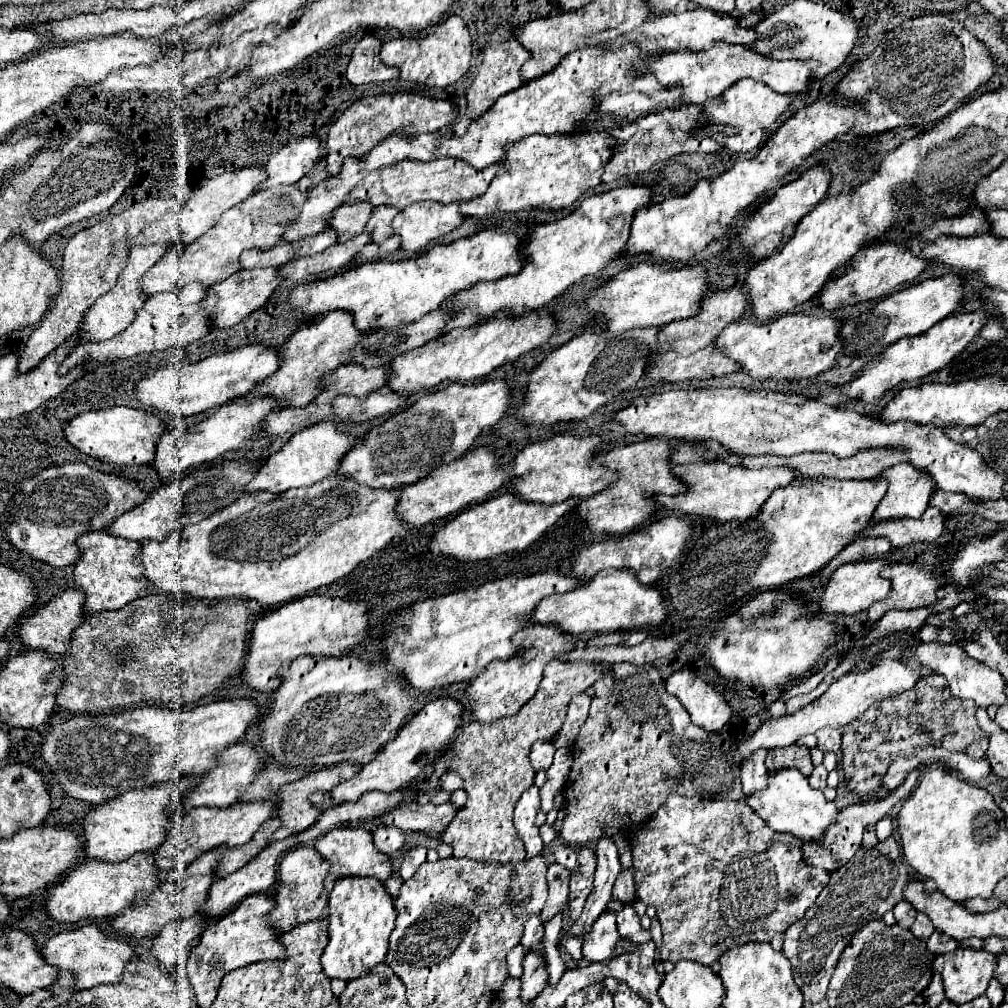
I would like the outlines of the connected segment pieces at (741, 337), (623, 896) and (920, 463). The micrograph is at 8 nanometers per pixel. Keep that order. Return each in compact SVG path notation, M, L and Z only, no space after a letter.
M807 313L781 315L775 321L735 321L727 325L715 339L715 347L741 365L741 371L753 379L809 379L833 367L837 353L843 349L837 333L843 321L831 317L817 317Z
M633 869L621 871L615 885L613 885L613 897L623 903L635 903L635 877Z
M739 387L681 389L639 397L633 405L621 409L615 419L619 419L623 427L639 439L715 439L739 455L797 455L805 451L823 451L837 457L853 457L867 449L893 449L905 453L907 461L915 469L931 475L941 491L965 493L967 497L977 497L981 501L1003 499L1003 485L1007 479L995 473L995 469L991 469L975 449L955 443L935 425L919 425L911 421L883 423L877 413L885 403L887 401L873 405L871 417L849 409L829 407L817 399L793 393Z

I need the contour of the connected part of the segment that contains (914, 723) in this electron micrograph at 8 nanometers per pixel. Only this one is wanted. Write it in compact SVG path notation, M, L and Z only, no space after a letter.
M939 673L921 677L913 689L899 697L883 699L871 709L857 717L843 731L841 743L841 765L845 771L845 781L851 791L867 793L881 787L883 773L897 759L917 753L923 747L949 747L951 751L967 753L971 759L985 757L987 735L979 729L975 721L977 705L975 701L955 699L947 693L947 683Z

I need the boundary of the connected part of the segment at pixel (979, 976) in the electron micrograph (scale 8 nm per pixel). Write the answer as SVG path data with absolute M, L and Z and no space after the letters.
M955 949L945 955L943 985L949 1001L963 1005L987 991L987 985L997 967L997 957L987 951Z

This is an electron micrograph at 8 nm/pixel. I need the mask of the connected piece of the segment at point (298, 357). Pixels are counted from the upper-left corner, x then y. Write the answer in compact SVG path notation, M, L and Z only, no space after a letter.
M335 311L323 317L321 321L313 325L301 325L291 333L287 343L279 349L281 365L279 369L257 383L251 391L247 391L245 397L259 399L259 397L275 397L281 407L305 407L315 399L315 393L319 393L319 383L323 373L335 371L339 365L347 363L351 357L351 349L363 339L351 321L349 313Z

